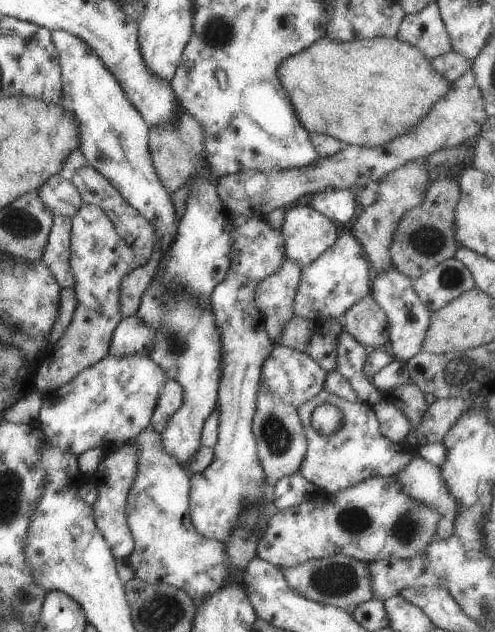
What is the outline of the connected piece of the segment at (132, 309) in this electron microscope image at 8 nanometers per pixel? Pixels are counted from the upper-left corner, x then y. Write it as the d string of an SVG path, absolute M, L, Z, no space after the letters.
M149 260L123 277L120 286L120 313L123 319L137 312L143 293L147 290L157 269L157 264Z

